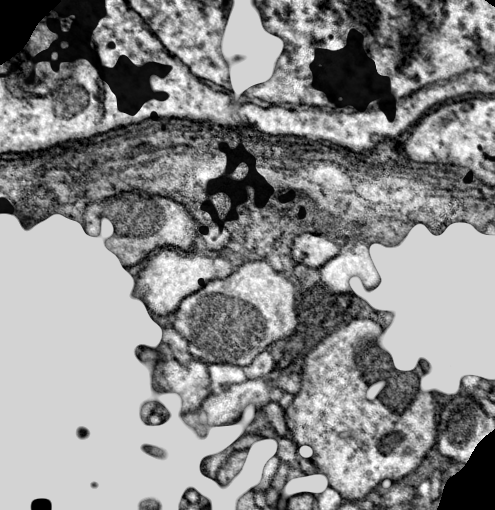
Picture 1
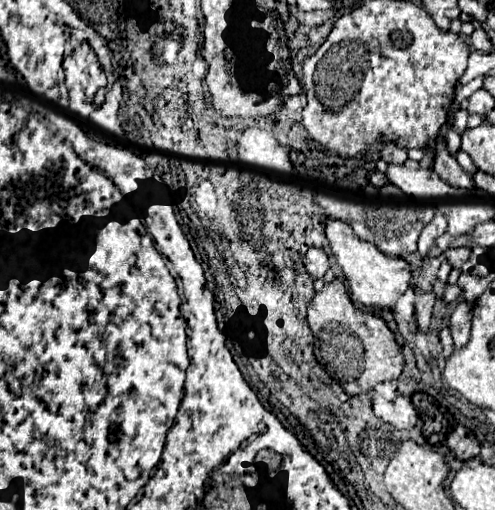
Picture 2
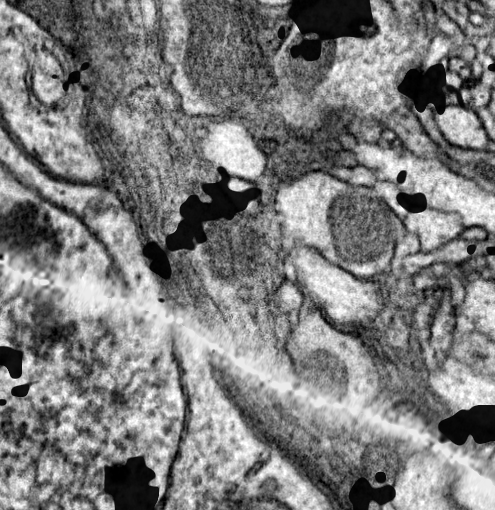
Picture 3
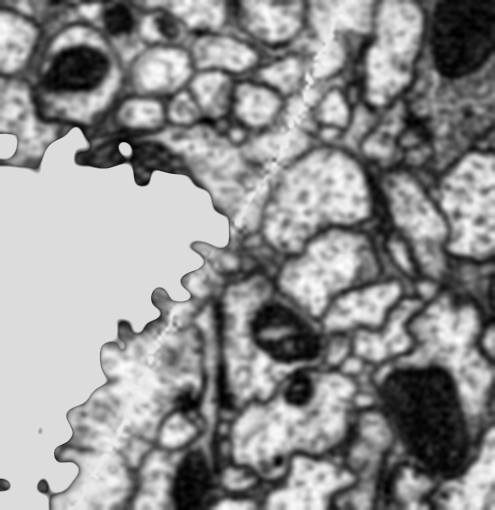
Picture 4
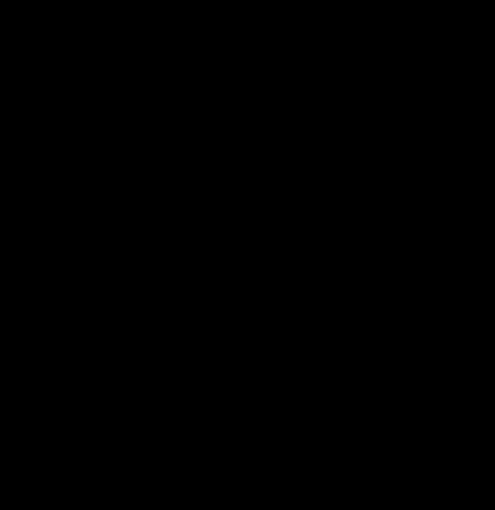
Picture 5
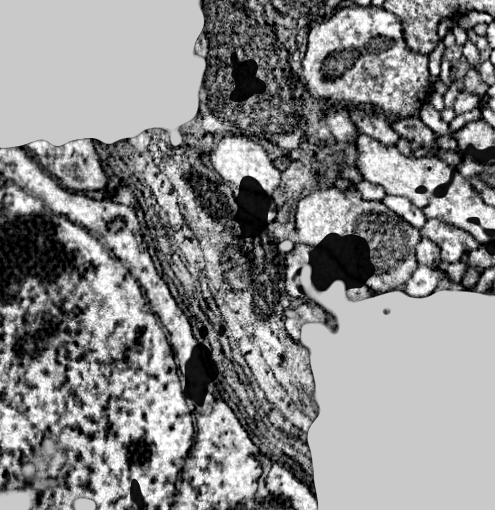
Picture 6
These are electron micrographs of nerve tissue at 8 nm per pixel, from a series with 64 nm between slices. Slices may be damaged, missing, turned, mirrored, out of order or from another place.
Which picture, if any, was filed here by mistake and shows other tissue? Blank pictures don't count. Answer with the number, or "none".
4

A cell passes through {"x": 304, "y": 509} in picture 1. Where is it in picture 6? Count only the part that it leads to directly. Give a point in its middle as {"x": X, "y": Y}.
{"x": 473, "y": 84}

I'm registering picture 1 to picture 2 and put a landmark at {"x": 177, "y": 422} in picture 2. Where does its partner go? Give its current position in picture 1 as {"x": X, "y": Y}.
{"x": 152, "y": 38}

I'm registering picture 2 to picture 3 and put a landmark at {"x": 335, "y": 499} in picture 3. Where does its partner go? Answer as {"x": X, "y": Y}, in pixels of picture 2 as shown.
{"x": 328, "y": 478}

